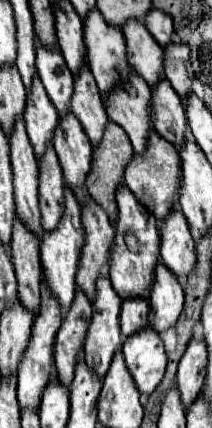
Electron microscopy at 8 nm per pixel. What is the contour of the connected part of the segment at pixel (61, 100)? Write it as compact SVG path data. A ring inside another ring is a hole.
M38 42L38 58L36 58L38 78L42 80L46 94L54 108L58 110L60 118L64 118L70 112L70 100L74 92L74 78L56 46L56 50L44 50Z

